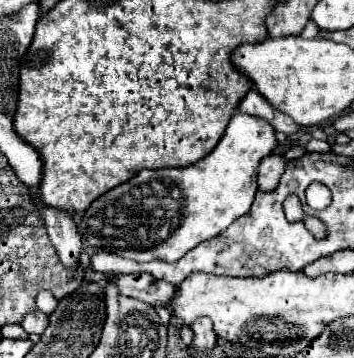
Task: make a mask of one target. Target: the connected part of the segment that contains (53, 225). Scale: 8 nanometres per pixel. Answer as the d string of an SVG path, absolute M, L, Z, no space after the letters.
M39 206L39 212L41 212L41 218L45 222L51 244L55 246L63 266L69 272L77 270L79 256L81 256L81 250L83 250L83 240L77 232L73 218L67 212L57 210L57 208L41 208Z

